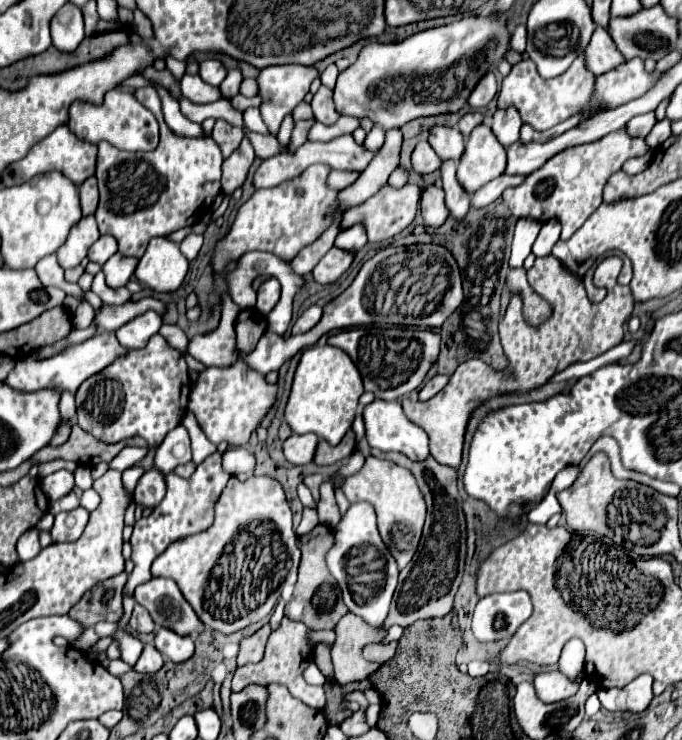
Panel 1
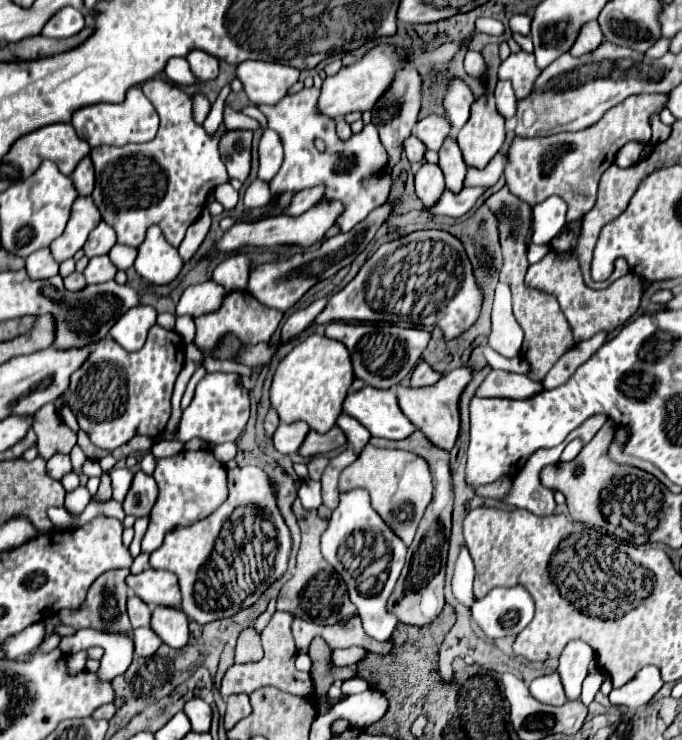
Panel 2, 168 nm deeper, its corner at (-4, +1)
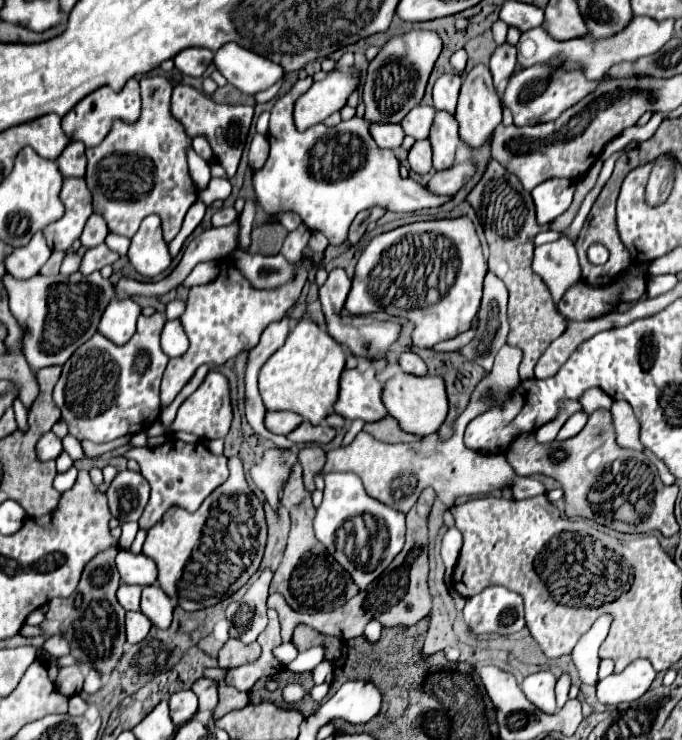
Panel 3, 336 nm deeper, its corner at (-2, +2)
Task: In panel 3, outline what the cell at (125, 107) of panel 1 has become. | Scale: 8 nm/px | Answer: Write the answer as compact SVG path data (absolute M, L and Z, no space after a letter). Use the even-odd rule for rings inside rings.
M130 79L120 93L114 93L110 87L102 87L90 93L88 97L84 97L68 115L62 117L62 129L72 141L82 141L86 147L96 147L108 135L108 129L112 129L112 121L116 119L128 123L138 121L140 109L142 109L142 101L140 101L138 81Z

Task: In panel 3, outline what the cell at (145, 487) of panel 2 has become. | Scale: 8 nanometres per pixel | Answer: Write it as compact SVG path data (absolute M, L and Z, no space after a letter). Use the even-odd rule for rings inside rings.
M130 469L120 471L108 487L108 505L116 519L122 523L138 521L150 497L150 485L140 473Z

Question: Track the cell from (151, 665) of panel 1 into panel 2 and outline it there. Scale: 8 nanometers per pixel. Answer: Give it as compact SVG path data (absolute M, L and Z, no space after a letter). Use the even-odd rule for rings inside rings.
M136 628L132 632L132 638L134 638L134 654L144 658L154 654L154 650L158 650L158 646L162 644L162 640L154 634L152 628Z

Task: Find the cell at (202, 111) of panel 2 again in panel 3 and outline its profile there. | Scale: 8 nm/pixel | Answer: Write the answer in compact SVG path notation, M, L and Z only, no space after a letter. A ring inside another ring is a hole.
M176 85L174 93L172 93L172 115L184 125L184 129L190 137L206 135L212 145L216 161L226 169L228 177L236 175L254 109L250 109L248 105L218 105L210 97L206 97L202 91L198 91L190 85Z

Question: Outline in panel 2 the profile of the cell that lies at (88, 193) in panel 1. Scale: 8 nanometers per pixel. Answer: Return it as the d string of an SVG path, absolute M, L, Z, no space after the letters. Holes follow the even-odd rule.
M88 156L78 162L78 166L70 174L70 178L72 178L78 194L82 194L82 196L92 194L92 190L94 190L94 168L92 168L92 162L90 162Z

